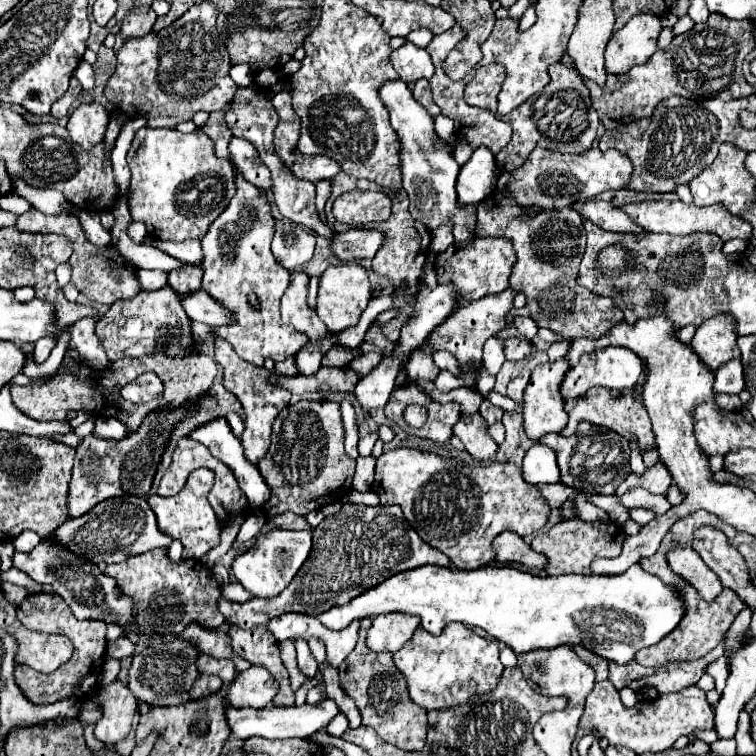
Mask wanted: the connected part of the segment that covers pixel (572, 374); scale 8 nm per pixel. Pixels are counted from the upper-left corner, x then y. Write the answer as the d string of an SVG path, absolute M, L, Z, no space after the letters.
M605 347L601 351L593 351L593 353L585 353L581 355L579 363L573 365L567 373L565 379L561 381L561 397L563 401L571 401L571 399L579 399L587 389L591 387L607 387L607 389L631 389L635 387L639 375L643 371L643 361L639 359L639 355L635 355L629 349L621 349L621 347Z

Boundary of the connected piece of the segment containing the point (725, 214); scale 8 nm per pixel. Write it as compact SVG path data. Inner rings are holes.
M643 201L643 203L631 203L623 207L631 219L635 219L645 231L651 233L671 233L671 235L689 235L689 233L715 233L723 241L729 239L751 239L751 223L731 215L723 205L709 205L709 207L695 207L695 205L685 205L681 201Z

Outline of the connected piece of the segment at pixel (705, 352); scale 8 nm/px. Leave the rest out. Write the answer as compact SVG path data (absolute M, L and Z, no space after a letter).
M715 315L705 319L691 339L691 347L697 351L699 359L713 371L723 363L741 357L737 347L737 331L731 315Z

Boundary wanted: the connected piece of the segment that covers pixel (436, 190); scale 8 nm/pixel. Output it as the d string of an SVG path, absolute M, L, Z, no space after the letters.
M387 81L379 91L383 103L389 109L391 125L401 141L401 175L403 175L403 189L407 191L411 205L409 213L421 221L429 231L437 229L445 221L455 221L455 241L467 241L473 237L475 231L475 205L469 205L465 209L457 209L457 193L455 193L455 181L459 175L459 163L453 157L453 143L443 141L435 133L433 117L421 107L413 95L407 83L403 81Z

